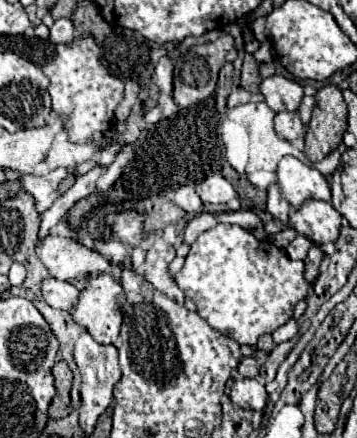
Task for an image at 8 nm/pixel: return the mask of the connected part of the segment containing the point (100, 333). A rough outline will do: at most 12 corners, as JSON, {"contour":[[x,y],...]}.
{"contour":[[97,275],[71,315],[113,345],[123,321],[121,285]]}

